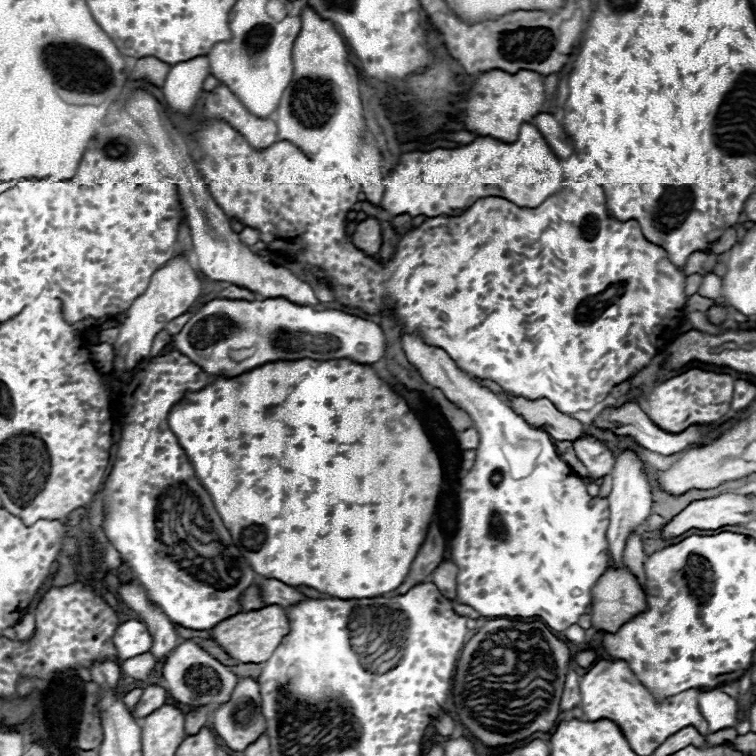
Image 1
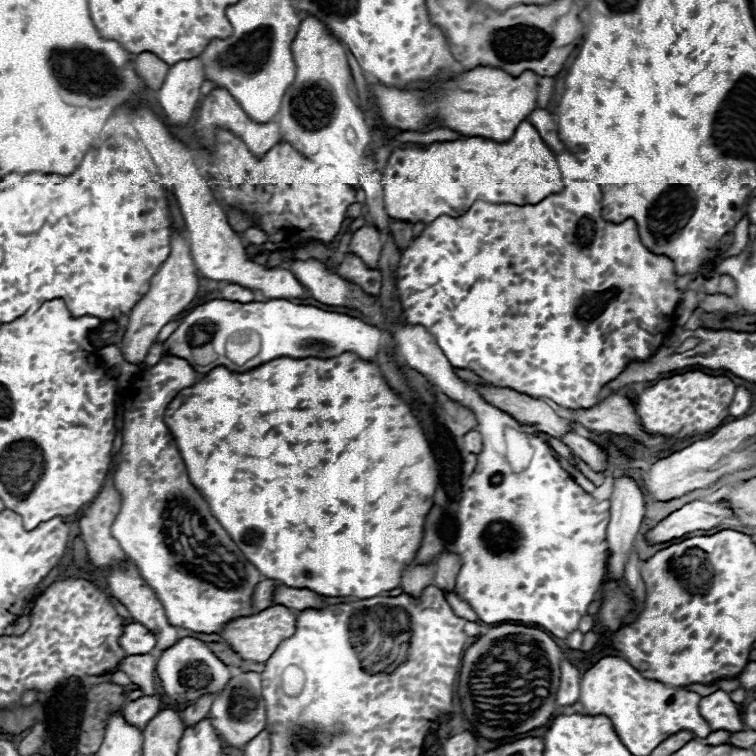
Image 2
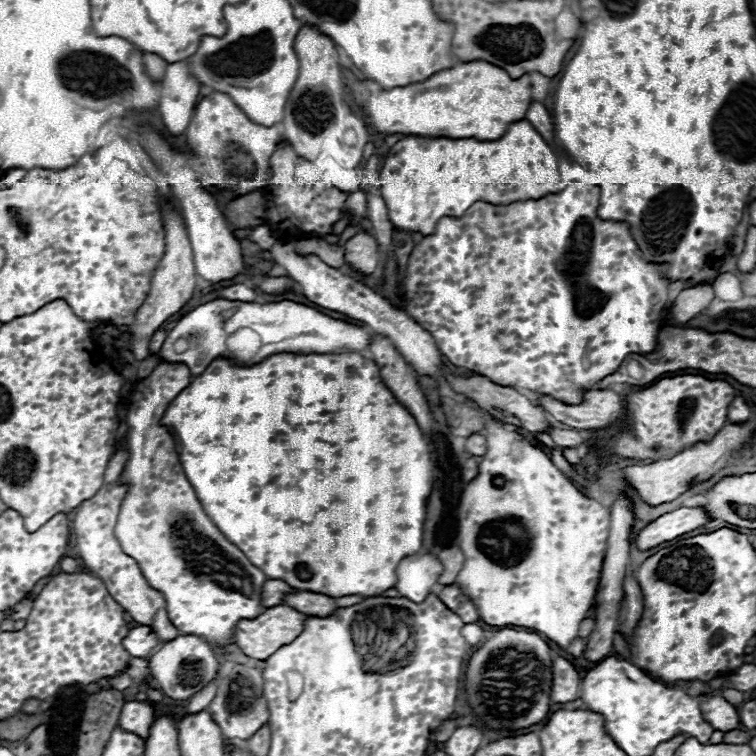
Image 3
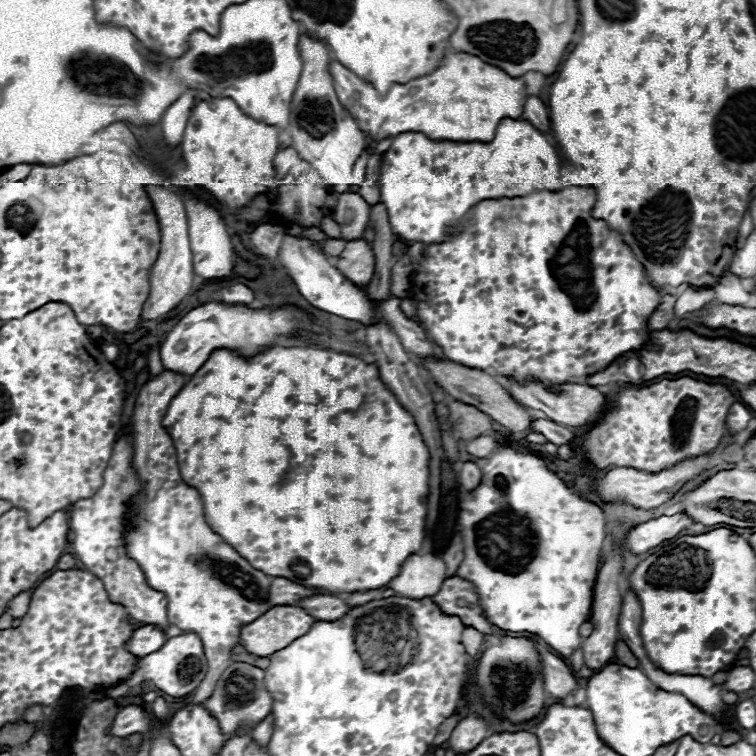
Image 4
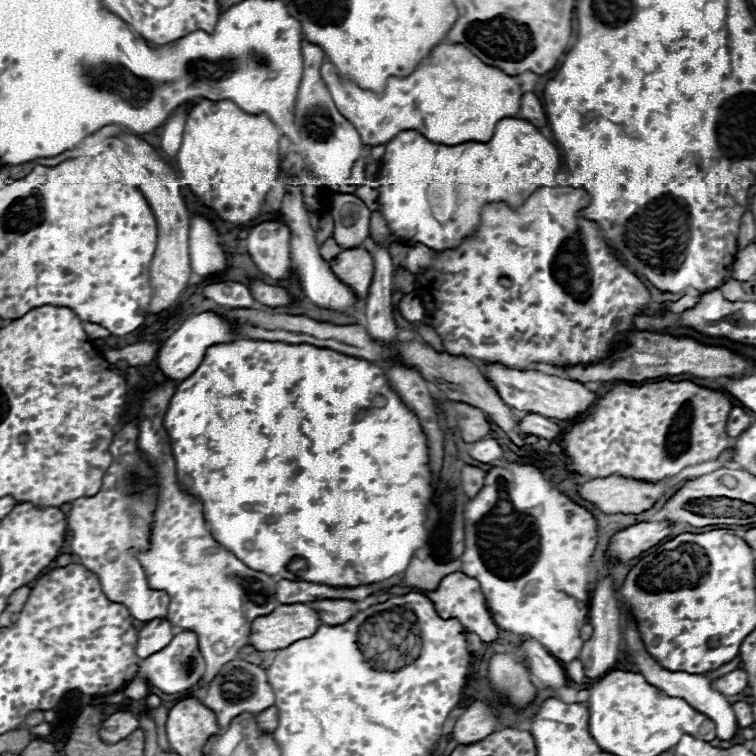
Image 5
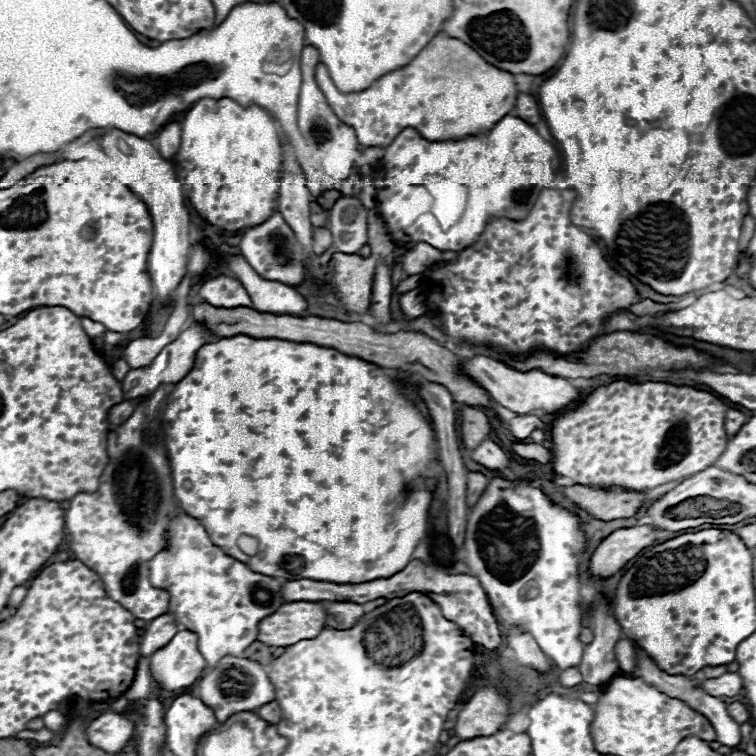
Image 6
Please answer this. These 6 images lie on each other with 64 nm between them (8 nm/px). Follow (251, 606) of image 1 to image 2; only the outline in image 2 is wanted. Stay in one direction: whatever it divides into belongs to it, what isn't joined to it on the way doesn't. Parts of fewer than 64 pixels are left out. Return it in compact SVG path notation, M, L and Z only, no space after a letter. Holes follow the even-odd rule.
M262 580L260 586L256 586L252 594L252 608L254 612L262 612L264 608L272 606L272 590L274 590L274 580Z

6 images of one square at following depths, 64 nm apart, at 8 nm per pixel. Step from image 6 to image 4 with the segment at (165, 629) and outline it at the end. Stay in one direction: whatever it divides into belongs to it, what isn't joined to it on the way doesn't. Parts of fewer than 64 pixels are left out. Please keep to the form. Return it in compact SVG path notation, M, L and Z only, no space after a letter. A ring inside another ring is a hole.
M148 624L148 626L142 626L142 628L134 630L132 638L128 640L128 650L136 658L144 658L144 656L160 650L166 640L168 640L168 636L160 628Z

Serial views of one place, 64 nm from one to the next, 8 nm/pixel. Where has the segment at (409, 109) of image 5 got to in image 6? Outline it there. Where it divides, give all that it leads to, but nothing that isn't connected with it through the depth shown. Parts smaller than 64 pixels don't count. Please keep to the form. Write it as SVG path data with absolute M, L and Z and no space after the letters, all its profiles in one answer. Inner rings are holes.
M438 34L404 70L382 76L366 90L340 92L322 62L316 66L316 82L334 114L354 128L360 146L380 148L386 148L408 126L432 142L490 132L498 120L514 110L518 98L512 74L496 70L468 44L446 34Z

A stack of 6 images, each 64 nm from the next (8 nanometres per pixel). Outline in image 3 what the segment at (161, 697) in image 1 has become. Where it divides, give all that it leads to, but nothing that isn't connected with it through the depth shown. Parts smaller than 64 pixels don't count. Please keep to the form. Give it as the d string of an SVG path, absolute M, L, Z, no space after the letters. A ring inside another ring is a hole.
M146 700L146 702L126 702L122 712L120 712L120 728L122 730L130 730L138 736L142 736L144 740L150 734L150 724L155 720L155 706Z

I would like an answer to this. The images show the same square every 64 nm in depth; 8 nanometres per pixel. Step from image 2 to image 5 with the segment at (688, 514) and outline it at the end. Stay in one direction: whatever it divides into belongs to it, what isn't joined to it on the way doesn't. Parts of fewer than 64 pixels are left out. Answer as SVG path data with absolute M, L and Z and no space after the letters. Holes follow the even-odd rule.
M660 520L660 522L640 522L620 530L608 548L608 558L618 558L622 562L640 556L644 550L656 546L660 540L670 536L674 524Z

